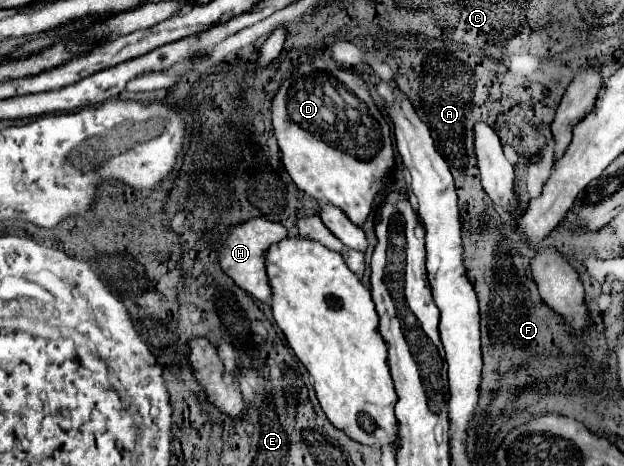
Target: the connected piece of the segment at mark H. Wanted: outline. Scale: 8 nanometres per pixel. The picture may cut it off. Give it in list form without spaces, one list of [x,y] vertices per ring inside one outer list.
[[[250,218],[238,226],[234,226],[230,230],[230,234],[222,236],[220,240],[212,242],[212,248],[218,256],[220,268],[226,276],[230,276],[234,280],[234,284],[238,288],[242,288],[244,292],[248,292],[250,296],[254,296],[256,300],[266,302],[270,298],[270,286],[268,286],[268,278],[266,278],[266,270],[264,270],[264,250],[282,240],[288,234],[288,230],[276,222],[270,222],[266,218]]]

